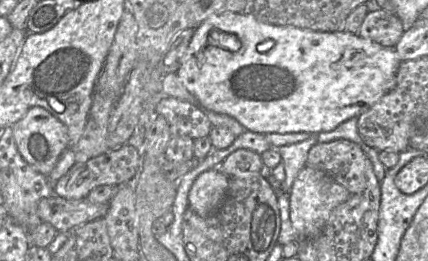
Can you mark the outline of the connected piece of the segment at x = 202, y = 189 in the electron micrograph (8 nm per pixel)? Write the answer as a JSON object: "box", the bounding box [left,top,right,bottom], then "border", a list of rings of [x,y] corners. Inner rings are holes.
{"box":[188,168,229,217],"border":[[[217,168],[200,174],[189,191],[188,205],[201,217],[214,214],[223,203],[229,185],[228,176]]]}

